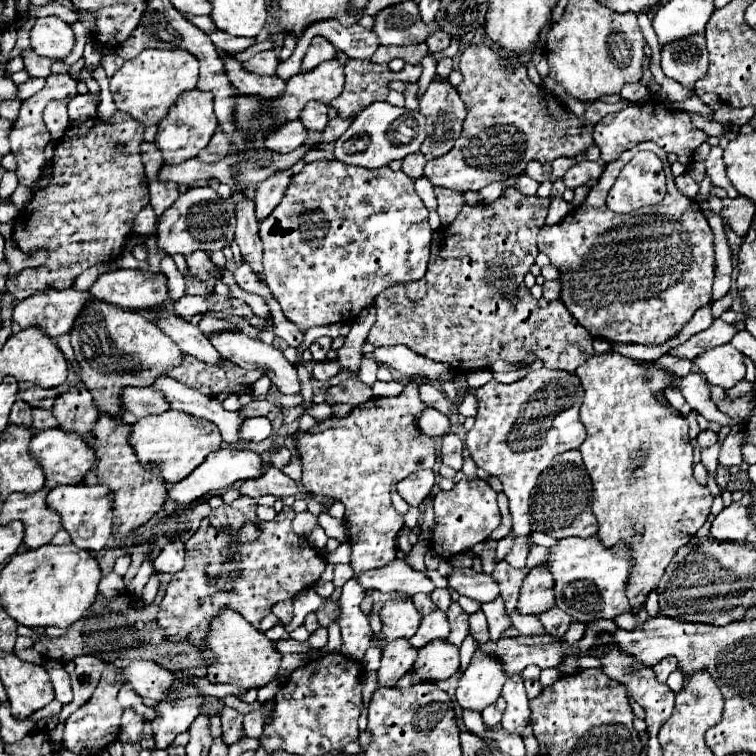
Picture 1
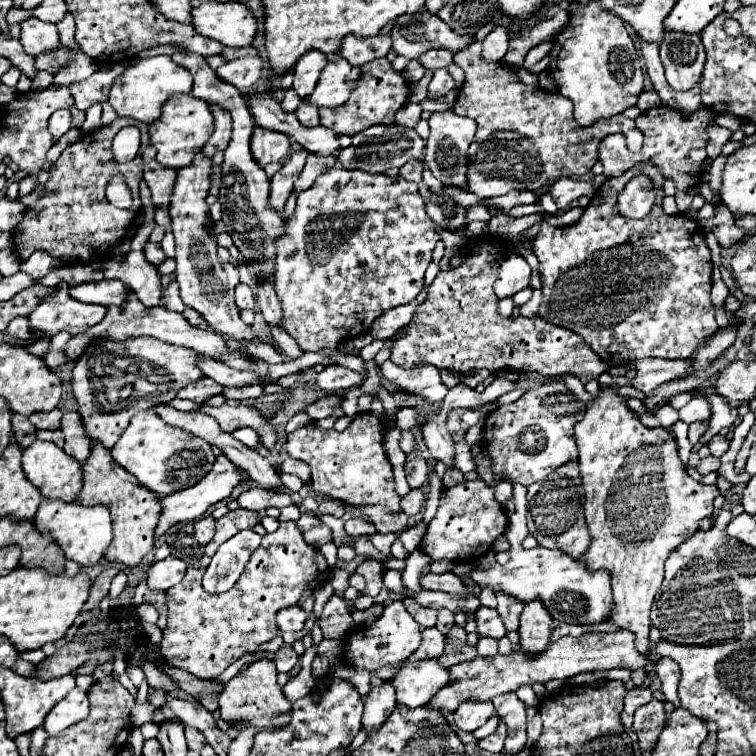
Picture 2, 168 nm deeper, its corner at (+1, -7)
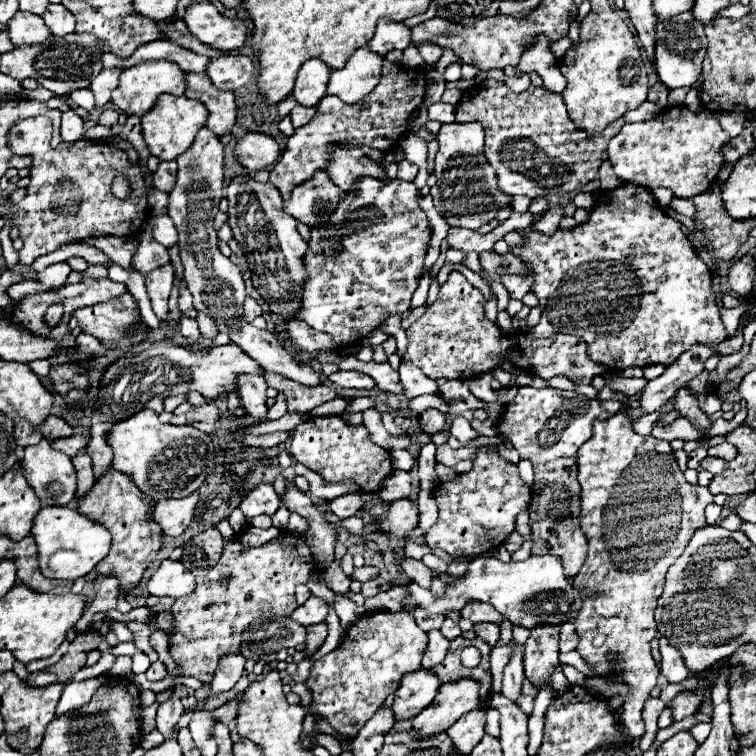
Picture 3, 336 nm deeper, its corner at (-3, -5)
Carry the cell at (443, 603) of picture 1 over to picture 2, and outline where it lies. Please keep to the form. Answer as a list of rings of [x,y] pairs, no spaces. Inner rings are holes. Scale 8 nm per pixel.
[[[440,609],[438,611],[438,623],[436,623],[436,627],[446,635],[452,625],[454,625],[454,613],[450,609]]]

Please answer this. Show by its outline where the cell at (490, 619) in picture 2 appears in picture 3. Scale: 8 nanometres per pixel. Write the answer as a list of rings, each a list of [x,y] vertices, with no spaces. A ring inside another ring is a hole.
[[[476,623],[474,625],[474,633],[480,639],[484,639],[490,647],[494,647],[496,641],[498,641],[498,635],[500,635],[500,627],[494,625],[494,623]]]

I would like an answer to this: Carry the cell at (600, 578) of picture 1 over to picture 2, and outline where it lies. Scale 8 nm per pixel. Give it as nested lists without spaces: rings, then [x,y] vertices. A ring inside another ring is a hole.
[[[514,485],[514,505],[516,511],[508,517],[508,527],[504,533],[510,543],[510,561],[506,565],[496,565],[488,571],[474,567],[472,579],[480,587],[490,585],[494,591],[500,589],[522,603],[540,597],[556,621],[576,623],[582,627],[608,621],[612,615],[612,577],[608,577],[608,571],[588,571],[582,559],[572,559],[566,553],[554,549],[524,549],[522,541],[529,535],[526,521],[526,487]]]

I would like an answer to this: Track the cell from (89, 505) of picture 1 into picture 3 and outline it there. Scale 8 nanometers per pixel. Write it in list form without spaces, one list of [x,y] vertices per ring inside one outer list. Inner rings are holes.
[[[44,507],[34,519],[32,537],[38,547],[40,573],[46,579],[78,579],[90,573],[110,551],[110,533],[72,507]]]

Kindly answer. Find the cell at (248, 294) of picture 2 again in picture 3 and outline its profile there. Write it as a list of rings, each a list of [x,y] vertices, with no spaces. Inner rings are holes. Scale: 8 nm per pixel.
[[[248,297],[248,299],[244,301],[244,319],[246,319],[248,323],[252,323],[258,315],[260,315],[260,305],[258,305],[252,297]]]

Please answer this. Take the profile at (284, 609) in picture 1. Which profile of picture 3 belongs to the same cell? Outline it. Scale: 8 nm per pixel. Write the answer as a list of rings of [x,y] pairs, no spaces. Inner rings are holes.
[[[310,597],[304,605],[300,605],[292,613],[292,619],[298,621],[300,625],[312,625],[312,623],[322,623],[326,615],[328,615],[328,603],[320,597]]]

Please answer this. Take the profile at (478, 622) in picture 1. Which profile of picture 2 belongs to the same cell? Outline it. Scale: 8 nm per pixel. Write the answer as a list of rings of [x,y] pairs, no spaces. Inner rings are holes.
[[[480,637],[476,649],[478,649],[478,655],[484,655],[484,657],[492,657],[492,655],[498,653],[498,645],[490,637]]]

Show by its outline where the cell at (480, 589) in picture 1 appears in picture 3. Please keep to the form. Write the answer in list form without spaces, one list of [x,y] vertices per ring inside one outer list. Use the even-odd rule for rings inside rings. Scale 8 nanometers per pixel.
[[[404,557],[402,563],[400,563],[402,571],[408,575],[410,581],[422,585],[422,587],[430,587],[430,581],[432,581],[432,573],[430,569],[422,563],[422,561],[416,561],[416,559],[408,559]]]

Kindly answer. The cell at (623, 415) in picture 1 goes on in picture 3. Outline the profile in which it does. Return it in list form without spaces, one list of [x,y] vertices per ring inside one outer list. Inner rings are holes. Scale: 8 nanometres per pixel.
[[[616,413],[606,421],[596,421],[594,435],[580,447],[576,463],[578,483],[582,487],[580,527],[590,543],[586,563],[572,581],[576,591],[584,595],[582,609],[574,621],[580,635],[576,651],[598,677],[628,685],[630,691],[622,705],[620,725],[630,739],[640,739],[644,735],[644,721],[640,713],[644,701],[650,697],[650,691],[656,687],[660,673],[650,653],[650,641],[656,637],[656,599],[662,593],[668,567],[684,553],[684,547],[688,545],[688,539],[694,535],[694,531],[706,527],[704,509],[714,501],[714,495],[708,491],[708,487],[690,485],[686,481],[668,441],[658,441],[654,437],[642,437],[634,433],[632,419],[626,413]]]

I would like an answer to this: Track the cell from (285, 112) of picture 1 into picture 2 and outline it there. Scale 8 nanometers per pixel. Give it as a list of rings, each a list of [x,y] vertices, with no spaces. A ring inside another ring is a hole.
[[[336,59],[336,61],[328,61],[328,65],[322,71],[322,77],[316,83],[316,89],[310,97],[302,99],[304,103],[314,103],[318,107],[340,107],[342,103],[348,101],[350,91],[356,87],[356,79],[360,77],[360,67],[352,67],[346,59]]]

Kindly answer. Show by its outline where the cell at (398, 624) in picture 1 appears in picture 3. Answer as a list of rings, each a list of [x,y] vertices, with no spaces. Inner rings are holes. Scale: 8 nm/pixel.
[[[408,611],[366,613],[352,625],[342,643],[312,663],[306,687],[312,693],[310,713],[326,719],[346,739],[354,739],[356,731],[382,707],[386,697],[396,691],[402,675],[420,669],[428,635],[416,625]]]

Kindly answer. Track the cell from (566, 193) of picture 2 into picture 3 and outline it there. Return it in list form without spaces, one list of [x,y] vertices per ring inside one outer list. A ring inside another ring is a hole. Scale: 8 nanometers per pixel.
[[[560,205],[550,207],[550,209],[534,223],[534,229],[540,231],[540,233],[544,233],[544,235],[554,235],[556,229],[558,229],[558,225],[560,225],[560,219],[562,219],[562,209],[560,209]]]

